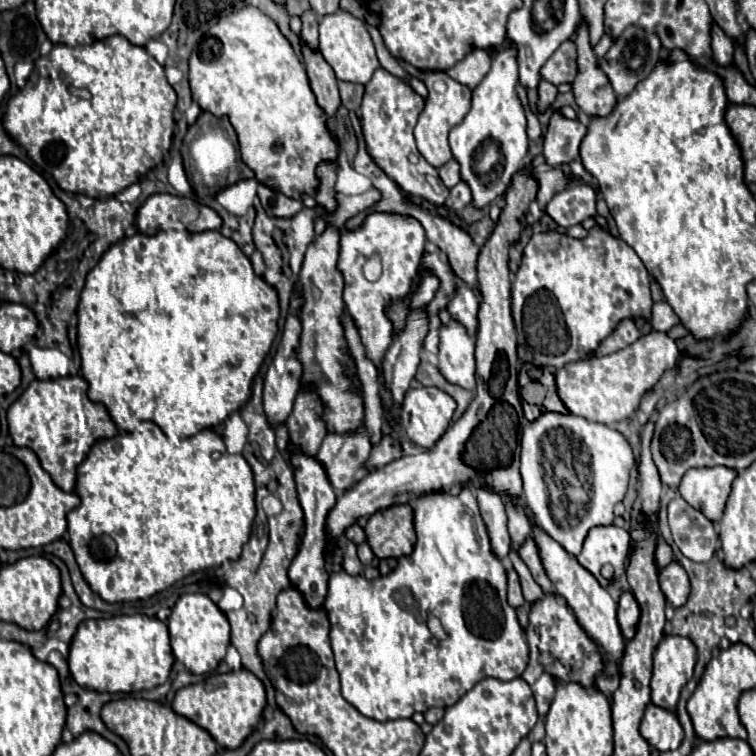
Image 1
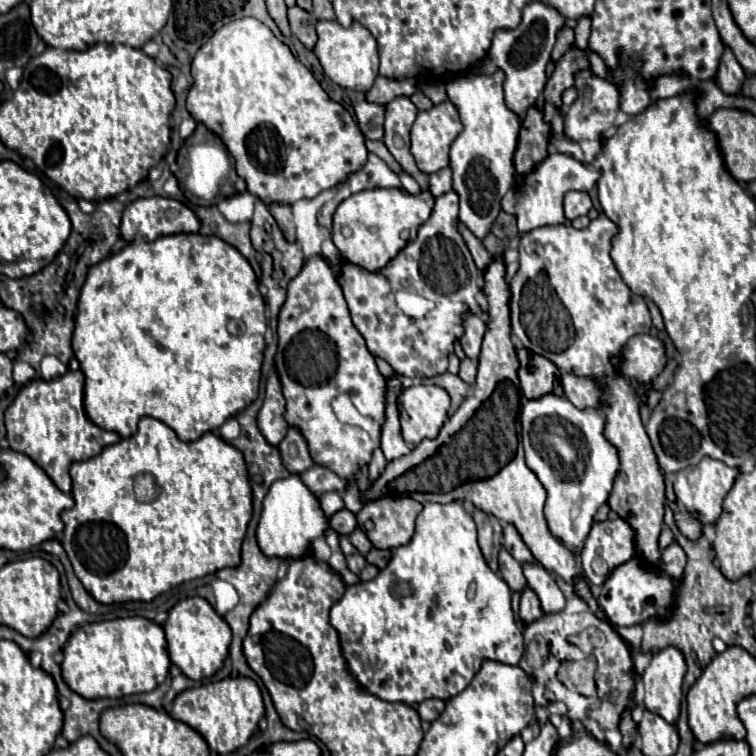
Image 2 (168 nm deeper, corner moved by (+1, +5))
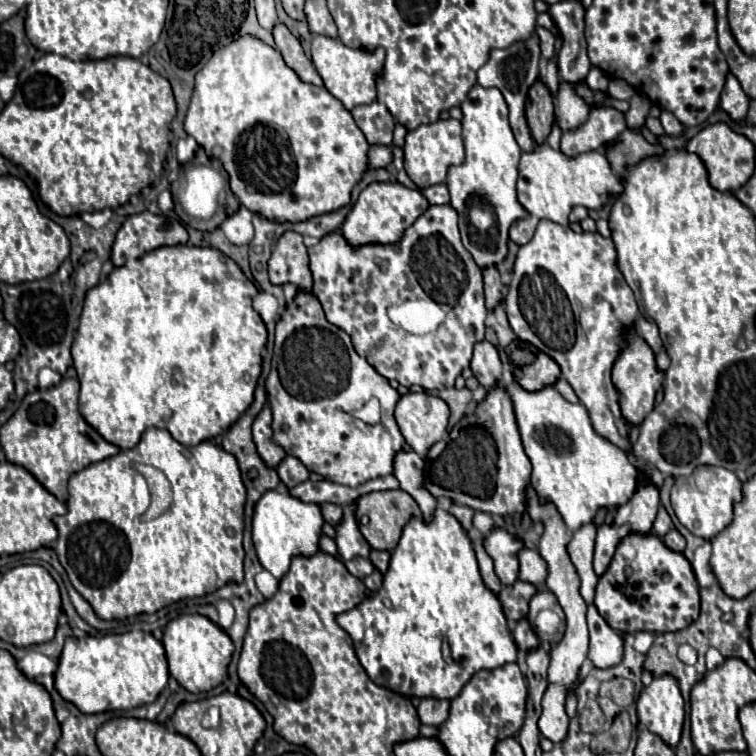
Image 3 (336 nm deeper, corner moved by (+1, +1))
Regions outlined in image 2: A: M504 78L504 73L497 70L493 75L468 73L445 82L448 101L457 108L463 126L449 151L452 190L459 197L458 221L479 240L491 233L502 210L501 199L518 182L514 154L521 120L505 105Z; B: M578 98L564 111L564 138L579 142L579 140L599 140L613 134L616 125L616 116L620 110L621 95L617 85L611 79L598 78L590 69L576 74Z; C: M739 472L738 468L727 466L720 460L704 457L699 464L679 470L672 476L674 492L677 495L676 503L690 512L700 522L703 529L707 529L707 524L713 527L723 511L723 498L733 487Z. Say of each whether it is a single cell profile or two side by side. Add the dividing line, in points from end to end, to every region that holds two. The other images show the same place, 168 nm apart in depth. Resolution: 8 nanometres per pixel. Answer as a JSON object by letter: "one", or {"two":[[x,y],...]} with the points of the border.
{"A":"one","B":"one","C":"one"}

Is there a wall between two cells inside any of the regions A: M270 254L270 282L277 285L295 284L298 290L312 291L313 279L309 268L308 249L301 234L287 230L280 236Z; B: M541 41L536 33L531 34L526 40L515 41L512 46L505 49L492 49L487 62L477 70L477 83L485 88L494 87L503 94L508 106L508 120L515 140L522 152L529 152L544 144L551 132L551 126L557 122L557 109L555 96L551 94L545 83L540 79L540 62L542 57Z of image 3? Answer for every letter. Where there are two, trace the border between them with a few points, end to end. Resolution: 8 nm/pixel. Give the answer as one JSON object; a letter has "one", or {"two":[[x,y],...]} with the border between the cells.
{"A":"one","B":{"two":[[539,78],[527,92],[524,110],[530,137],[537,145]]}}

